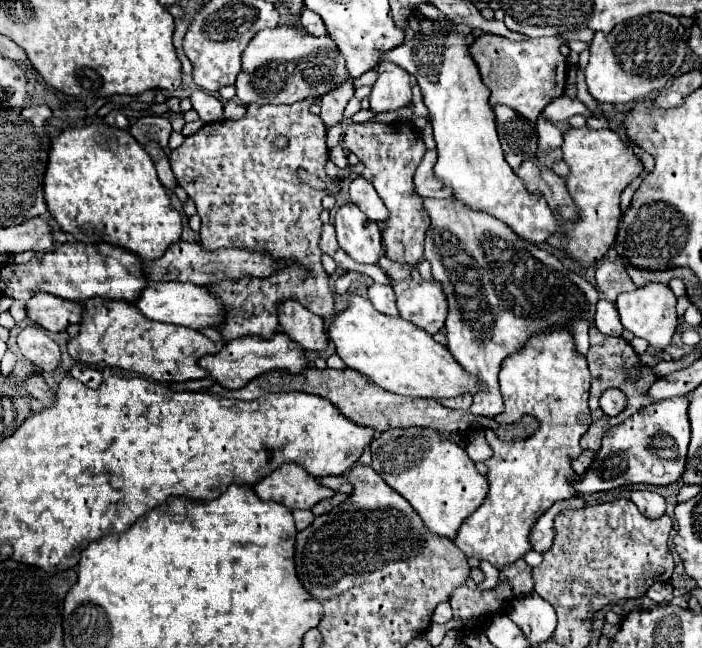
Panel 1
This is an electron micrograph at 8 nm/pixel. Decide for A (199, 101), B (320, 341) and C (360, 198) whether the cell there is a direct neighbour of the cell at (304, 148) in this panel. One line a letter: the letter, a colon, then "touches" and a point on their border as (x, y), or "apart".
A: touches (214, 121)
B: touches (302, 305)
C: apart

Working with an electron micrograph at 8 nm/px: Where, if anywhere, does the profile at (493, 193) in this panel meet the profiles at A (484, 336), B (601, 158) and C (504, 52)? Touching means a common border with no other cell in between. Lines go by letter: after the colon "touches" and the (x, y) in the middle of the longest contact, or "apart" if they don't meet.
A: touches (495, 216)
B: touches (557, 234)
C: touches (481, 77)

